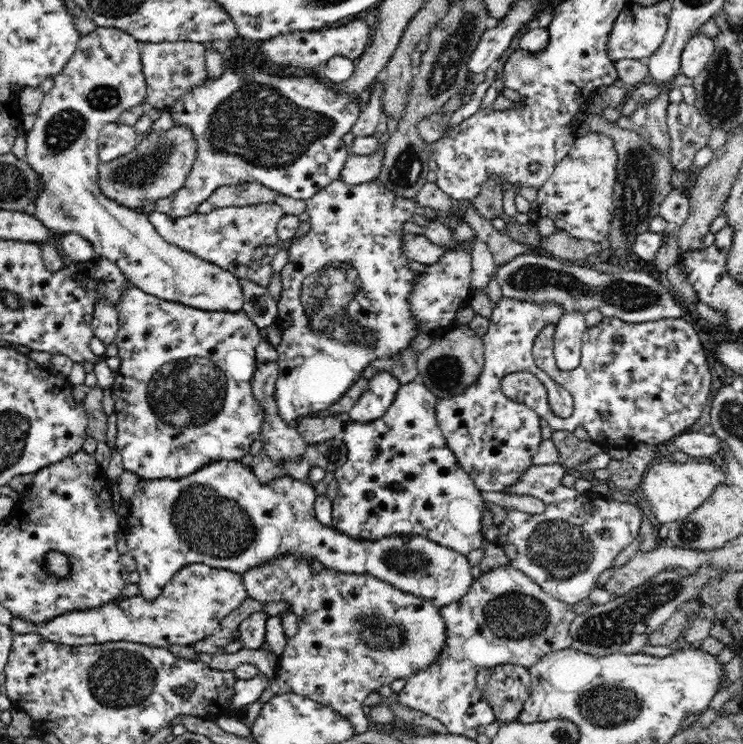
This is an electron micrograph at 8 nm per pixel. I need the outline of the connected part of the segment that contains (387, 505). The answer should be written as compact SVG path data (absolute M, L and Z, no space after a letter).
M417 379L401 385L394 402L380 418L372 422L345 422L340 436L347 448L347 458L344 466L334 472L338 492L332 501L332 528L366 542L390 535L418 534L464 555L485 547L485 534L482 534L485 500L446 444L435 417L438 401L438 397Z

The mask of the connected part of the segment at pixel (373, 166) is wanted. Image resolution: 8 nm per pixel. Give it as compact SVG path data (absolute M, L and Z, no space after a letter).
M384 143L379 144L377 151L369 155L349 155L342 170L340 180L344 184L356 186L373 182L379 178L384 158Z

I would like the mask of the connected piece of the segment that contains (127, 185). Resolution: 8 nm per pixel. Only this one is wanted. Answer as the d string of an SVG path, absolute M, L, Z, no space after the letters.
M174 125L166 132L148 131L128 153L99 166L99 186L106 197L119 205L140 210L150 202L168 198L186 183L198 145L190 127Z

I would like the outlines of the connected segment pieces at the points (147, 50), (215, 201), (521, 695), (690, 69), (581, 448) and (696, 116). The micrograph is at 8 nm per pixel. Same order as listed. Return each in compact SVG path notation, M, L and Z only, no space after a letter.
M139 42L142 50L142 69L146 76L148 108L160 112L175 106L175 103L190 90L202 87L208 79L206 48L200 42Z
M244 182L236 186L220 186L207 198L214 208L248 206L275 202L278 192L258 182Z
M501 665L478 672L477 689L492 707L498 724L518 721L518 714L529 697L531 675L521 665Z
M698 33L692 37L681 56L682 74L688 78L696 78L700 72L709 64L710 57L716 51L713 38L708 38L706 34Z
M553 431L551 440L559 450L559 462L564 468L575 467L605 448L592 441L582 441L570 431Z
M683 101L669 104L667 125L671 138L668 154L671 167L674 172L686 172L696 153L707 147L713 126L704 119L698 108Z

